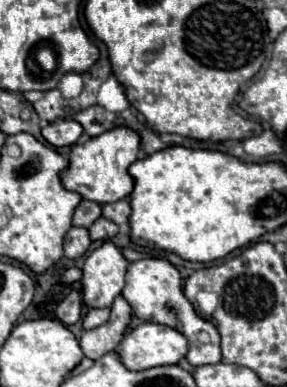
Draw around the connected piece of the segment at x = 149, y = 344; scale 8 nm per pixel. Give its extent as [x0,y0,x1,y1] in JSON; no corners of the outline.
[116,324,188,370]

